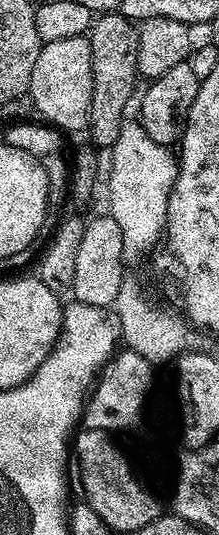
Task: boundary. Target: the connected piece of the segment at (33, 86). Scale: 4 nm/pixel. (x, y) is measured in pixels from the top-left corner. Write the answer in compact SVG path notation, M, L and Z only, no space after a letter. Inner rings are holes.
M68 37L68 41L43 43L42 51L36 57L36 65L30 78L29 98L34 98L34 107L45 122L61 129L63 132L78 131L90 122L92 105L92 49L89 38Z

